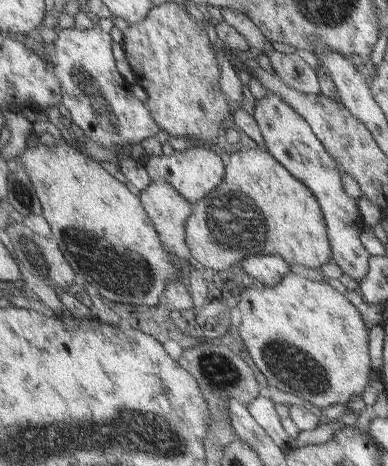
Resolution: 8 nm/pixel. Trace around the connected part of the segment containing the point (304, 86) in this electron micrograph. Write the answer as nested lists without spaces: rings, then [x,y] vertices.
[[[273,51],[272,54],[266,56],[272,64],[276,76],[285,85],[291,86],[308,96],[318,97],[321,95],[314,71],[299,55]]]

